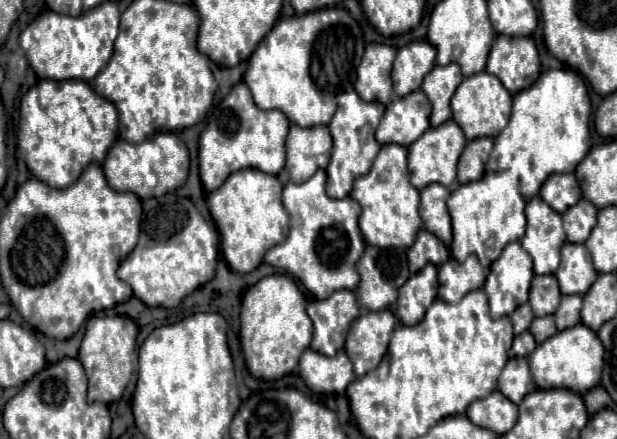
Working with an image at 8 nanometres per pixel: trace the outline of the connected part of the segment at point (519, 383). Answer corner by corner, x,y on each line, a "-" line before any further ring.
514,357
506,363
506,367
502,369
502,373
498,377
498,389
516,405
524,399
526,393
536,389
534,381
530,377
526,357

